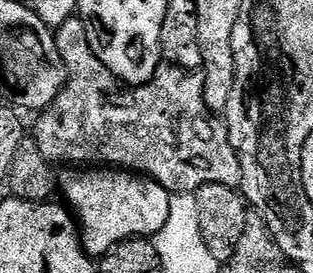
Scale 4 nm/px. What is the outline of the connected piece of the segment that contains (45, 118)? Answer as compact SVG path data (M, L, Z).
M75 16L64 20L64 24L54 30L54 39L56 40L56 48L58 49L60 60L66 69L66 82L62 85L62 91L56 96L56 100L52 100L52 104L37 115L38 123L32 126L34 143L40 148L40 153L44 155L44 160L48 160L51 164L59 164L58 162L82 162L78 164L97 164L102 168L129 170L147 178L153 178L165 190L169 190L171 195L194 194L200 187L207 186L208 184L224 184L225 186L233 186L235 188L241 187L242 169L240 168L240 160L236 156L236 148L232 148L232 140L230 139L230 133L225 121L215 111L210 110L204 100L204 80L198 70L185 70L179 66L162 64L159 65L158 71L143 86L127 86L125 82L121 82L98 59L96 52L92 52L92 44L88 44L88 28L84 28L81 18Z

